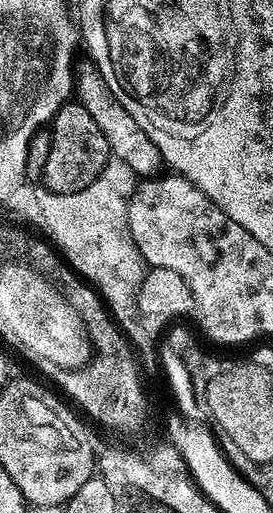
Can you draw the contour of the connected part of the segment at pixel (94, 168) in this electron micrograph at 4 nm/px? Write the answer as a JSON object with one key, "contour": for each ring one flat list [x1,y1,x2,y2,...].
{"contour":[[67,101,62,108,54,114,48,127,50,133,50,148,48,161,44,165,41,182,45,190,56,193,76,193,80,189,88,189,96,177,106,167,106,162,112,157,110,146,100,133,100,125,92,118,92,113,84,109,84,105,77,101]]}

